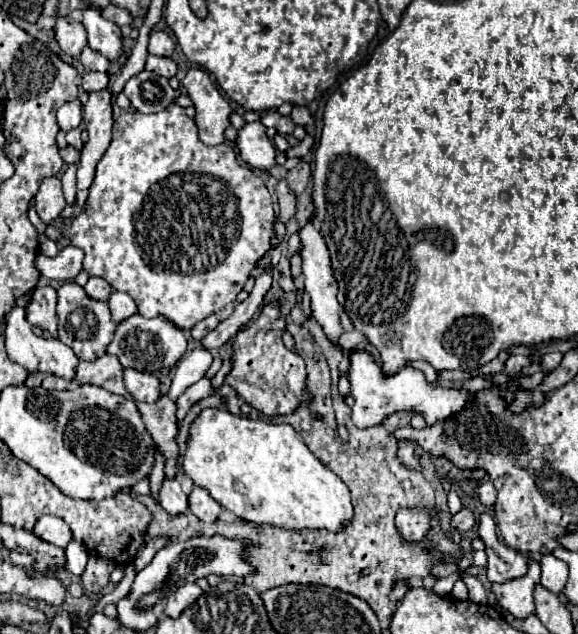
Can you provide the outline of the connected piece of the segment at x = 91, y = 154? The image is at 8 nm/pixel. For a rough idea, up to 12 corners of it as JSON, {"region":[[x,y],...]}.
{"region":[[111,90],[91,92],[83,106],[89,140],[77,164],[77,196],[61,220],[83,212],[95,168],[113,134]]}

